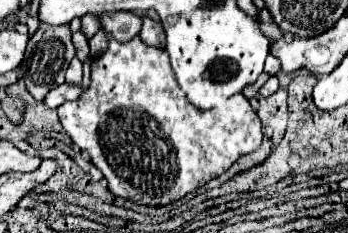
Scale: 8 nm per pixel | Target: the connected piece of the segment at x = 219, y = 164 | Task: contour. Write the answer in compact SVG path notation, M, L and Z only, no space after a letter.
M140 37L128 43L114 43L114 39L110 39L106 53L92 59L90 67L90 87L76 101L58 107L58 117L72 143L88 153L90 161L102 171L114 197L134 201L136 205L170 205L228 171L238 157L260 147L260 119L242 93L228 97L224 109L223 101L210 109L198 109L190 103L180 83L176 83L168 53L158 47L148 47Z

